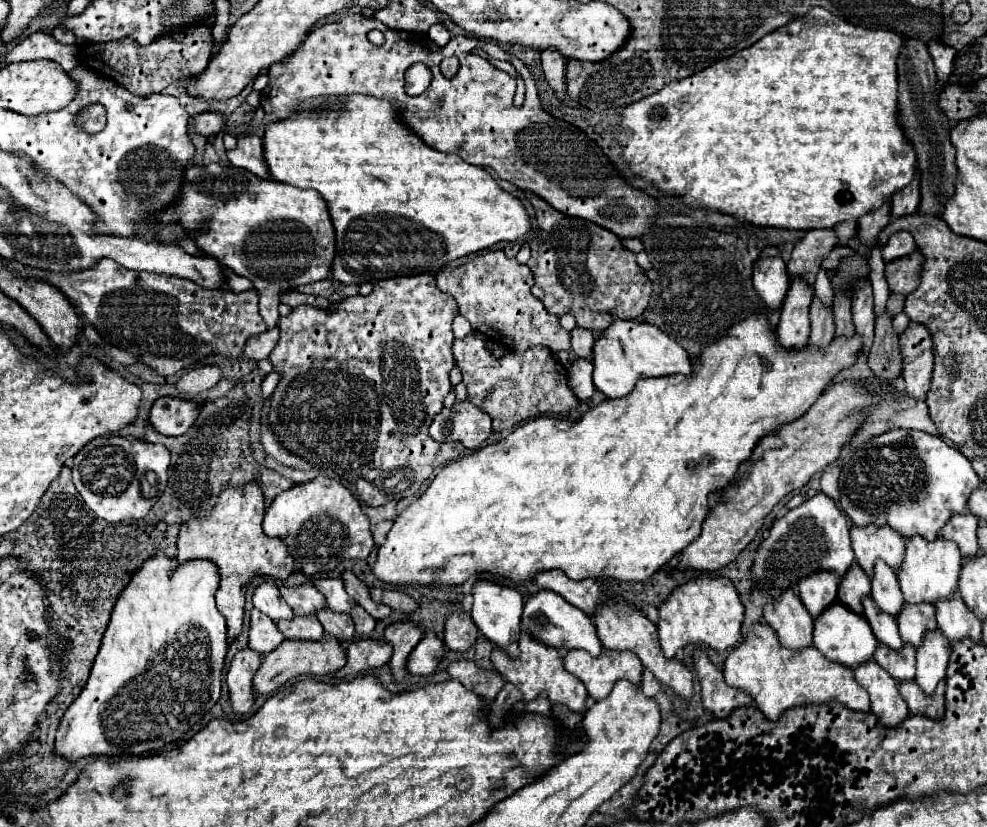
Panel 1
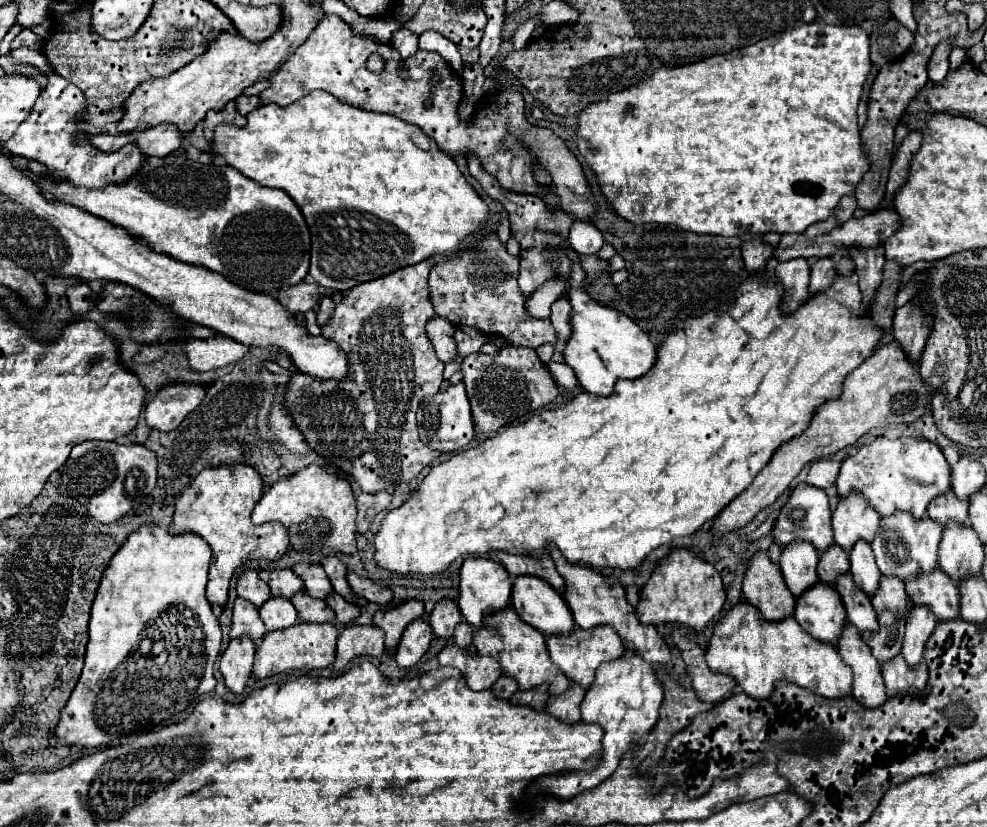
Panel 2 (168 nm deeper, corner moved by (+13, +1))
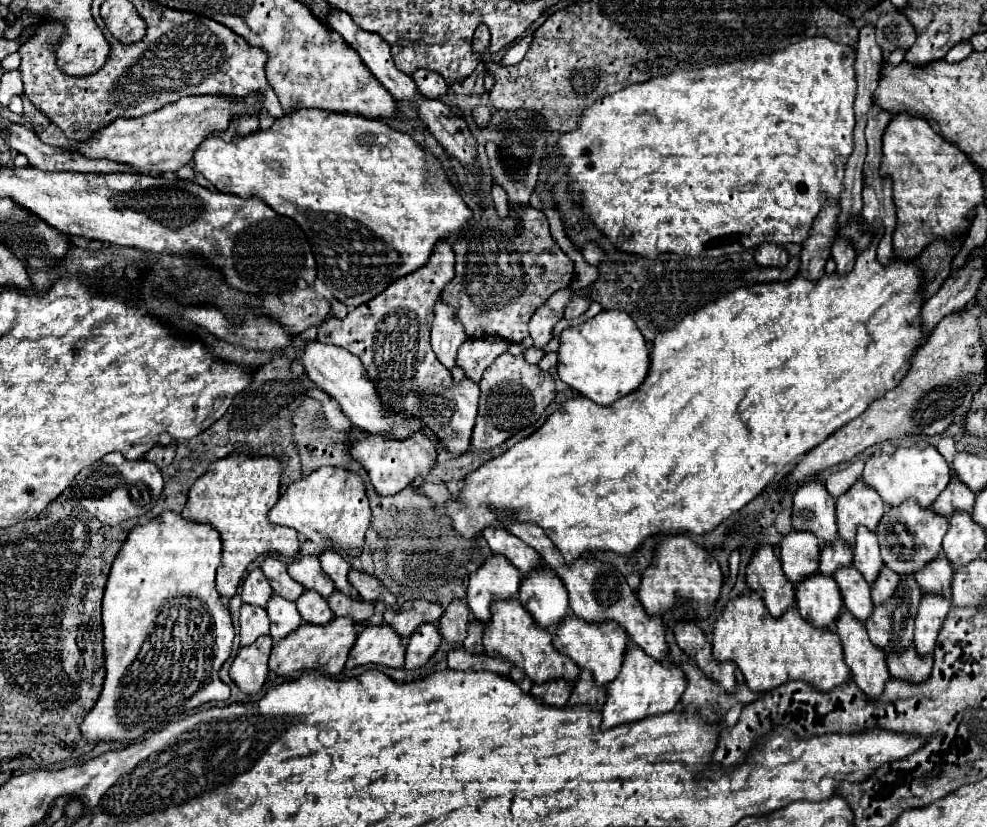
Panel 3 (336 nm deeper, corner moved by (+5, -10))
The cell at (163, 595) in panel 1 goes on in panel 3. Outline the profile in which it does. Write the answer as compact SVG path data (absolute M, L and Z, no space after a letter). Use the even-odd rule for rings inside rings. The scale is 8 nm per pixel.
M165 511L147 525L129 531L105 585L105 681L101 697L81 723L81 735L87 741L135 741L163 729L203 703L229 699L229 687L219 679L219 669L231 655L233 625L229 611L215 591L215 569L219 563L219 533L209 525L189 523L179 513Z

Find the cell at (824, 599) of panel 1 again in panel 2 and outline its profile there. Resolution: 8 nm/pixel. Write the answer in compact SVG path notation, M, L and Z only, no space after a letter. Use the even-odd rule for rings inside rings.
M793 540L793 544L787 544L781 550L779 566L793 596L799 596L803 590L811 588L819 580L817 562L819 554L807 540Z

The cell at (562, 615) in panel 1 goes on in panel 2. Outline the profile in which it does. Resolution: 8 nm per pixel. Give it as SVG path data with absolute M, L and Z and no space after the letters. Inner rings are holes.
M515 578L511 600L517 614L543 634L569 634L575 628L563 596L541 578Z

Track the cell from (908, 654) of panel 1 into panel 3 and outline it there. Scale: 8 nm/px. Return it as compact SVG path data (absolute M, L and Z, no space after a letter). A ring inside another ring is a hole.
M913 575L901 577L901 583L899 583L897 593L893 595L893 599L889 599L885 605L875 607L873 615L867 619L865 627L867 627L867 633L869 633L871 641L877 647L881 647L887 655L889 653L903 653L913 643L913 621L915 621L917 605L921 603L921 597L923 597L923 593L921 593L919 585L915 583Z

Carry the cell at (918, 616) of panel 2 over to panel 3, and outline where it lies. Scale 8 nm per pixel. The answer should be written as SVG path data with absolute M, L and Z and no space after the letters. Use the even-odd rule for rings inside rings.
M925 593L919 605L919 613L915 617L915 649L917 653L929 655L935 649L935 641L939 635L939 629L947 617L951 609L951 601L941 597L941 595L933 595L933 593Z

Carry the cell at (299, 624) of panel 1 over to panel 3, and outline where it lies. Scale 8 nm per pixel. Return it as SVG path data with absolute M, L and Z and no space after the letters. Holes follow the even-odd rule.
M273 595L269 599L267 613L269 613L269 619L271 619L271 637L275 641L287 637L293 631L297 631L299 625L303 623L295 603L287 601L283 597L277 597L277 595Z

